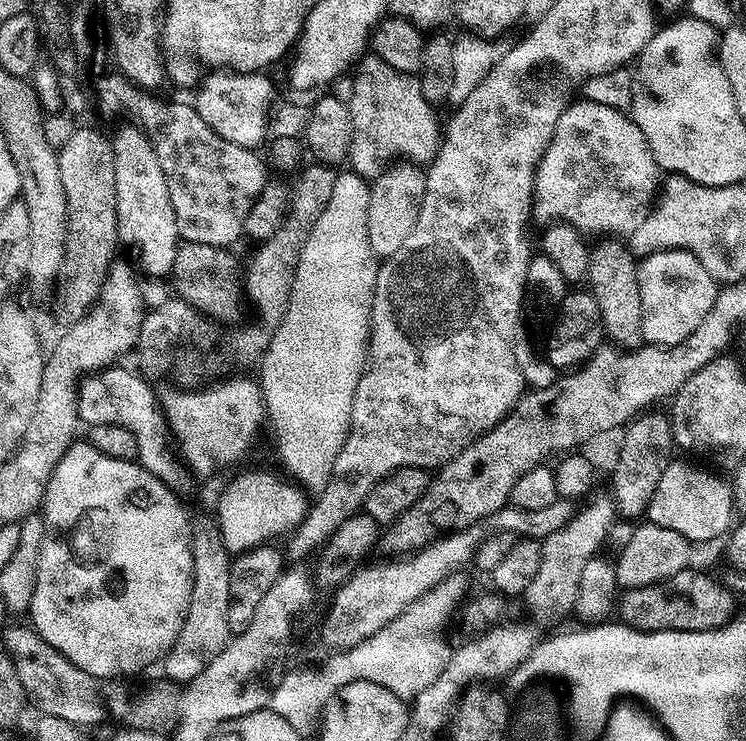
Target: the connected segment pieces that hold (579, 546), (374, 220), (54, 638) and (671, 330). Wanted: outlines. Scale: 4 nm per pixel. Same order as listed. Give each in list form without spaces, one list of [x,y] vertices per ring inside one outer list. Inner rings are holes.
[[[611,499],[596,500],[580,512],[577,511],[562,526],[562,530],[554,530],[542,541],[538,574],[534,574],[534,582],[524,591],[523,603],[528,603],[532,616],[536,620],[560,620],[576,607],[578,598],[578,582],[582,582],[582,569],[597,555],[600,547],[606,544],[617,519],[616,505]]]
[[[396,162],[385,167],[371,181],[368,194],[368,237],[373,257],[387,258],[406,242],[414,222],[418,222],[420,198],[424,194],[425,173],[411,162]]]
[[[74,442],[66,450],[66,454],[62,454],[62,462],[58,462],[44,491],[44,541],[40,547],[40,557],[36,560],[38,578],[34,586],[30,624],[46,643],[54,646],[54,650],[61,652],[67,660],[74,662],[74,666],[86,670],[86,674],[101,676],[103,680],[112,680],[116,676],[132,676],[135,672],[150,667],[155,660],[156,663],[163,661],[174,646],[178,630],[182,630],[182,622],[186,622],[192,593],[192,526],[184,503],[181,497],[171,492],[162,482],[158,482],[158,478],[154,478],[154,474],[150,474],[139,462],[106,458],[106,454],[94,450],[94,446],[87,442]]]
[[[655,252],[639,261],[636,273],[638,294],[642,298],[642,334],[648,344],[671,346],[682,343],[702,326],[702,318],[710,314],[710,306],[716,301],[717,280],[689,252]]]

